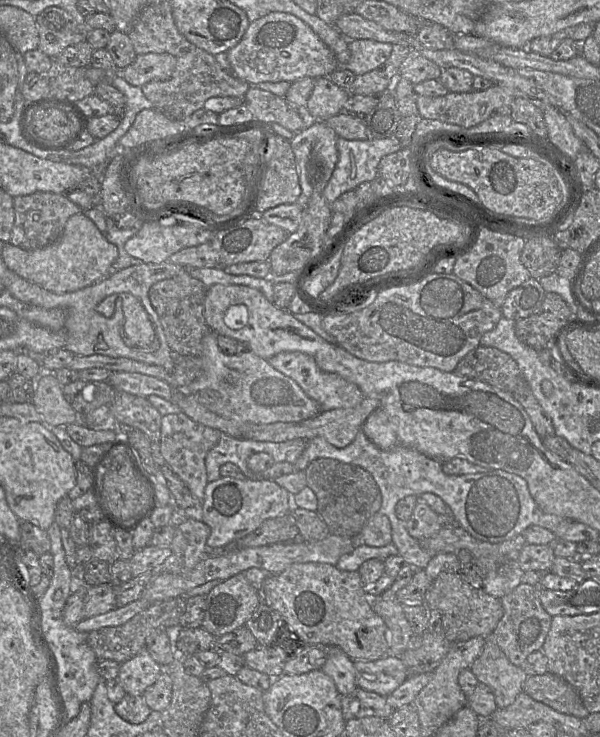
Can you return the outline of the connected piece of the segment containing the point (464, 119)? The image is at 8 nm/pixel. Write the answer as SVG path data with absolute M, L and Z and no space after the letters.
M492 85L485 91L449 92L439 97L417 95L416 103L419 115L424 119L440 120L465 128L476 126L493 114L510 115L514 96L498 85Z

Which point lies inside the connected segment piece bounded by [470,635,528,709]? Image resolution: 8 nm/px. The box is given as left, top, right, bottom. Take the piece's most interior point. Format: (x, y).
(492, 667)

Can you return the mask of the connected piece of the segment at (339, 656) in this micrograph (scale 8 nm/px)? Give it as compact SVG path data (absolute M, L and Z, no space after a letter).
M337 646L328 648L328 657L321 671L333 679L342 696L349 695L358 688L354 661Z

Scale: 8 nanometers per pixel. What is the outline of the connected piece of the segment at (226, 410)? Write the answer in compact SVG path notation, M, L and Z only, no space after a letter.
M210 331L202 339L202 352L200 355L201 357L200 376L196 378L195 380L193 380L187 387L176 387L176 388L185 388L185 390L190 392L197 399L199 403L201 403L207 409L218 414L221 417L224 417L230 420L251 422L254 424L272 424L272 423L277 423L277 422L281 422L281 423L301 422L301 421L311 419L321 412L321 408L315 400L313 400L308 395L306 395L303 389L293 379L277 371L268 362L268 360L257 356L255 353L253 353L250 350L247 350L246 352L237 354L237 355L225 354L218 346L217 335L218 334L216 334L215 332Z

